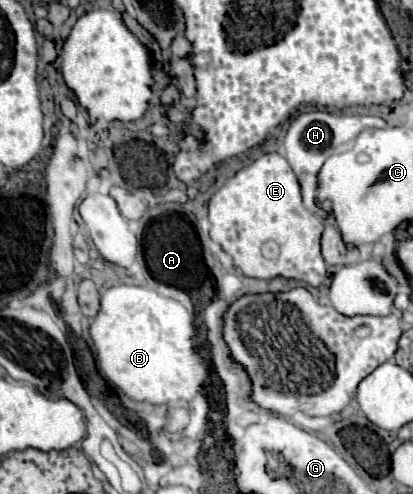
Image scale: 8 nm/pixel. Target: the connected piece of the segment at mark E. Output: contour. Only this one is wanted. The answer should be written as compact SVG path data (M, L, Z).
M268 153L238 171L210 199L210 239L218 243L246 277L288 277L320 287L326 263L320 253L322 221L302 205L300 185L288 161Z

